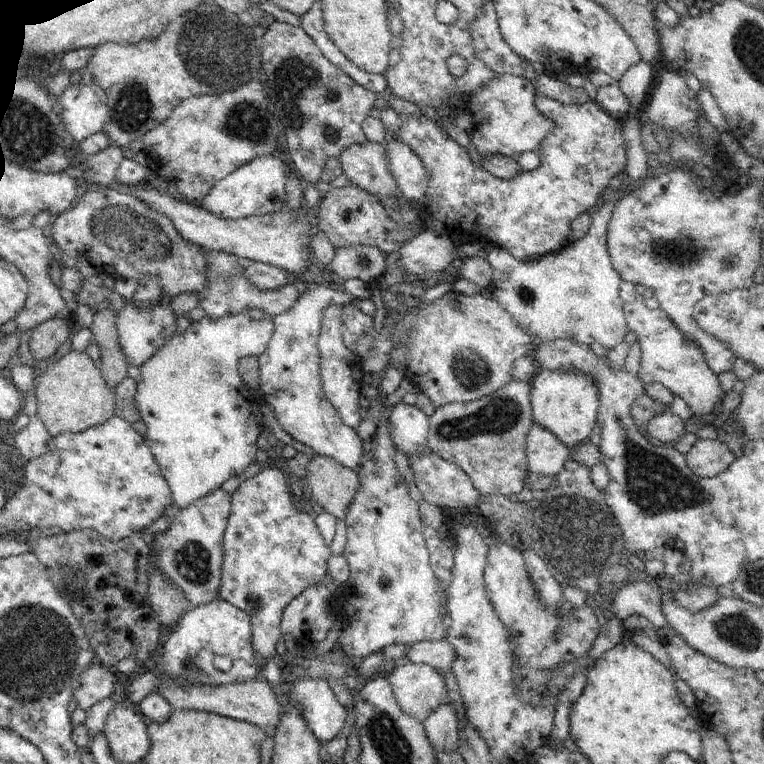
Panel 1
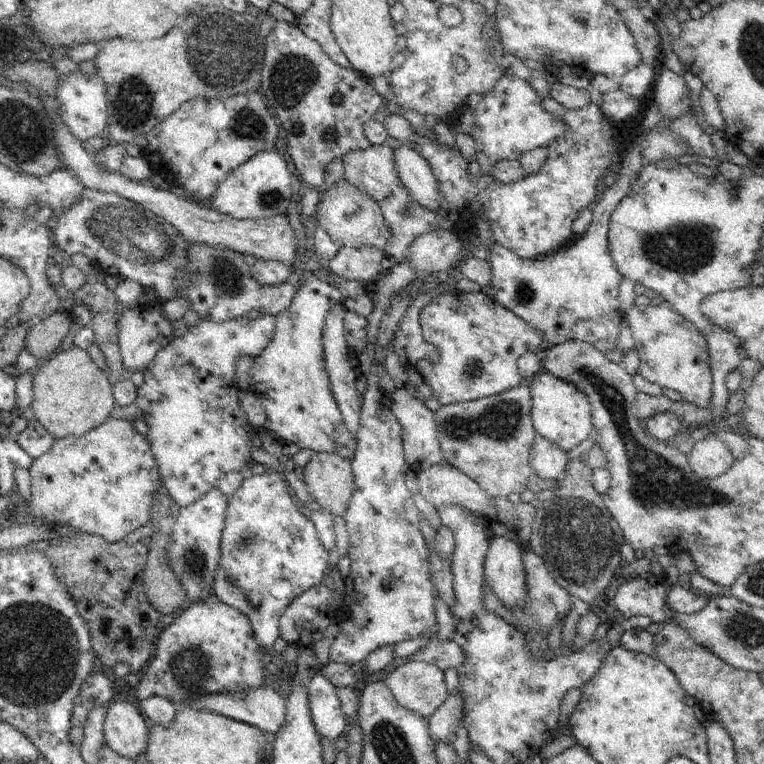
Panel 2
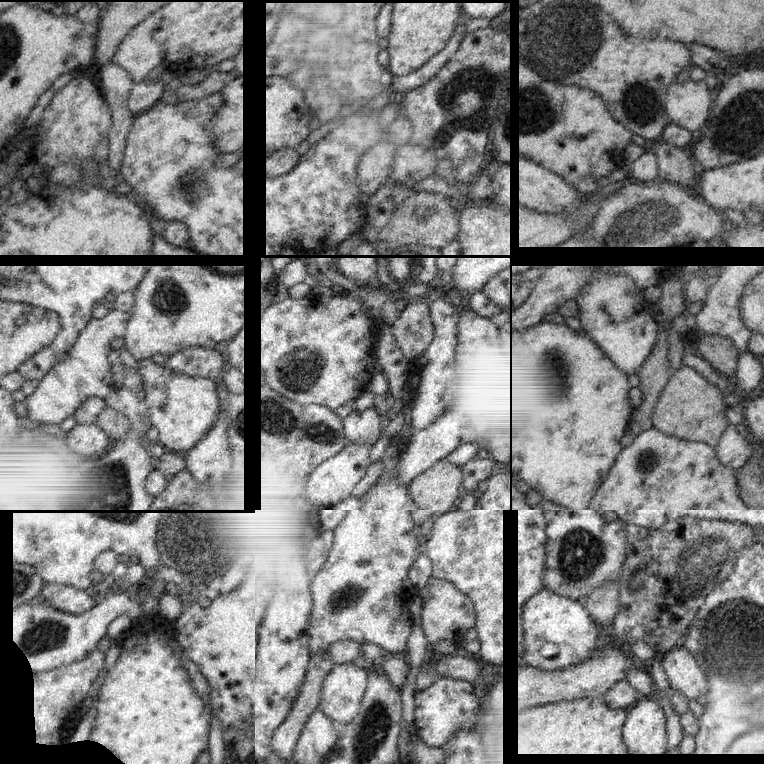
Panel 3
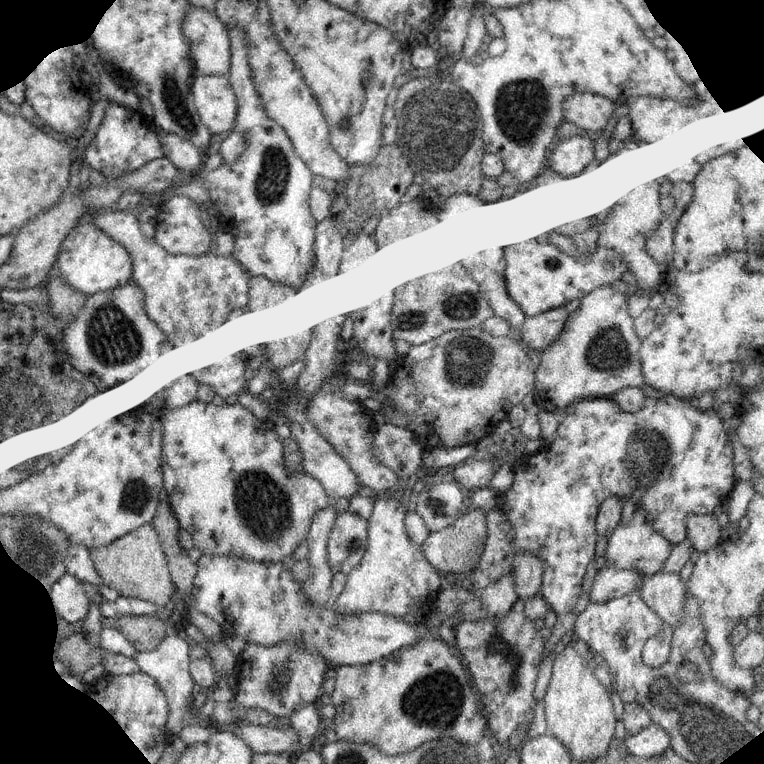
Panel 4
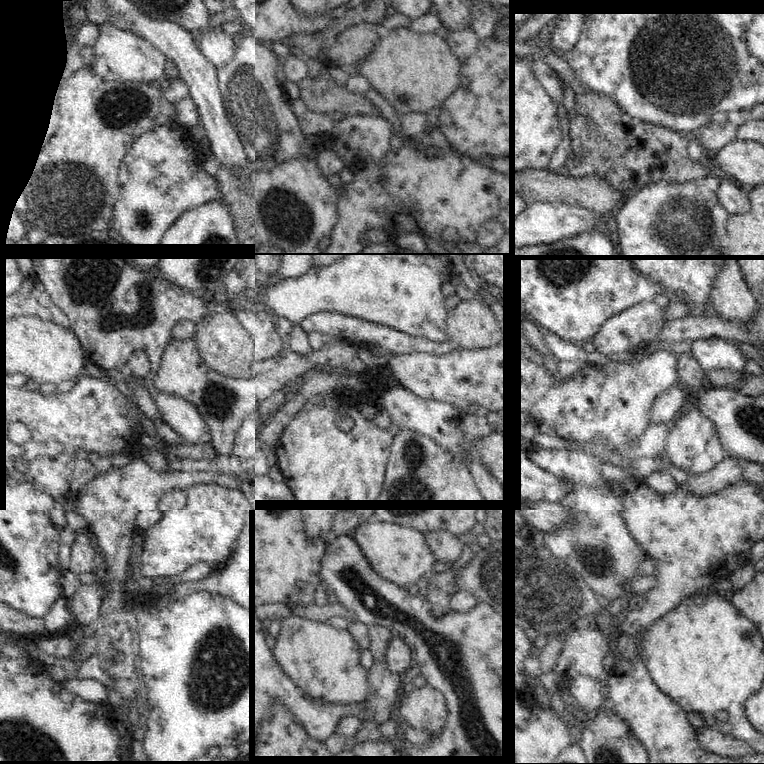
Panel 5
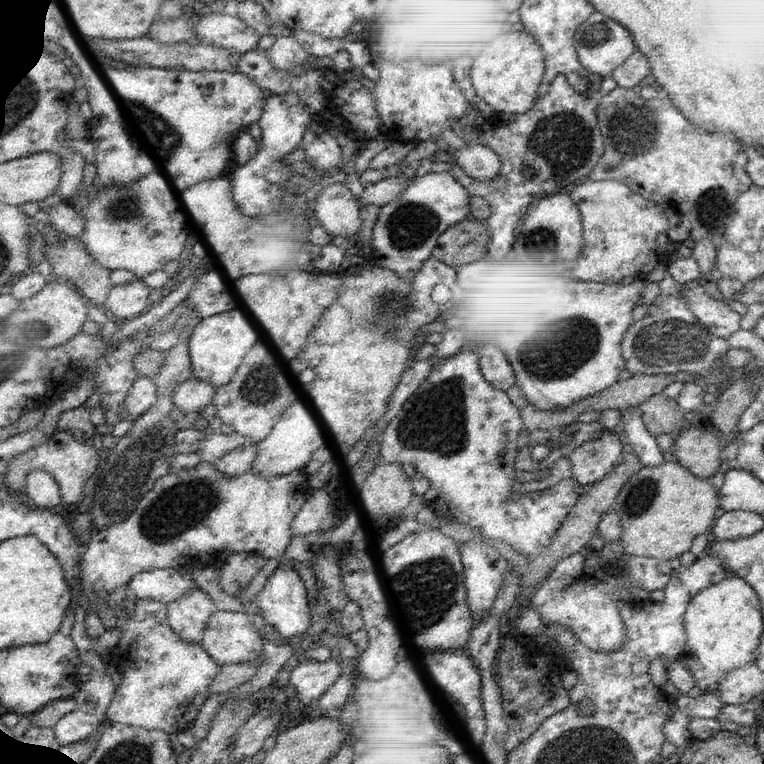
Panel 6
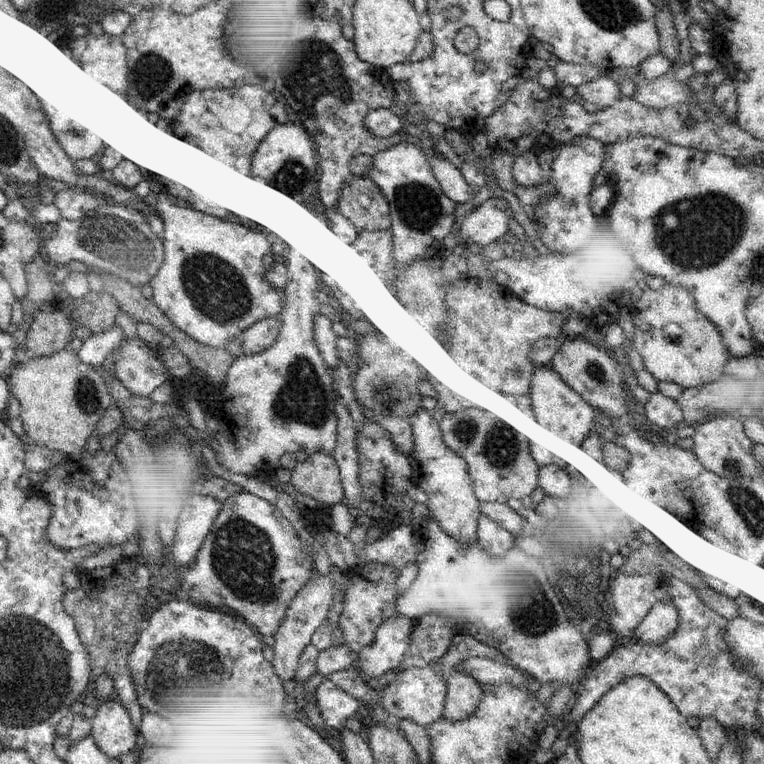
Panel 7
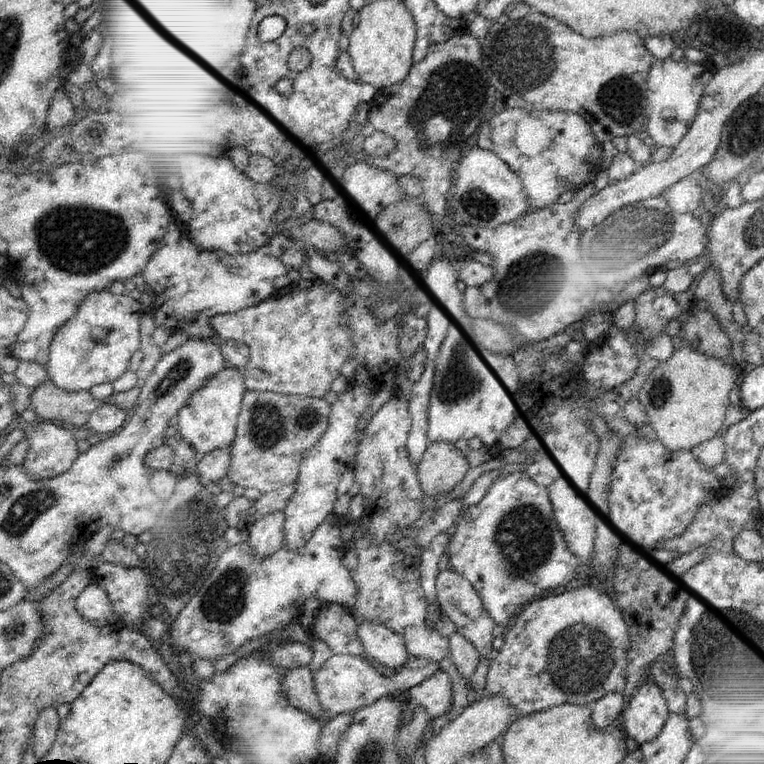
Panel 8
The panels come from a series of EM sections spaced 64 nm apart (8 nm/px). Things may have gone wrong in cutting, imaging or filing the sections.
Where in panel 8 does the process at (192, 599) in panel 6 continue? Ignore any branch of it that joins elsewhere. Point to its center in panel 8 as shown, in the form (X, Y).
(300, 684)

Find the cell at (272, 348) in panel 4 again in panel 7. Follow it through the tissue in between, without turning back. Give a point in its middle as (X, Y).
(316, 476)

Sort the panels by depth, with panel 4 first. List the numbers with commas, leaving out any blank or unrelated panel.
4, 3, 1, 2, 5, 8, 7, 6

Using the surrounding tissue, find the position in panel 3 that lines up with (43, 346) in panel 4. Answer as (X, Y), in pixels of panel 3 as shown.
(644, 590)

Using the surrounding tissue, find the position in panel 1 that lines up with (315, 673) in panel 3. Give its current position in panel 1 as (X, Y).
(441, 673)

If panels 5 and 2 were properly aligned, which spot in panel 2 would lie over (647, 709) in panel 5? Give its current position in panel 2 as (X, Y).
(691, 663)

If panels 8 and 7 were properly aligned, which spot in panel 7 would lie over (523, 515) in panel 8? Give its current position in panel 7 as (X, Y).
(240, 532)

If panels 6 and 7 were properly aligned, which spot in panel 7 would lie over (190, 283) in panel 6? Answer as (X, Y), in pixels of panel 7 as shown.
(613, 372)

